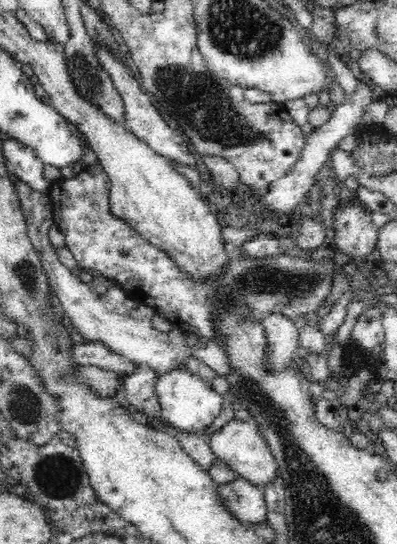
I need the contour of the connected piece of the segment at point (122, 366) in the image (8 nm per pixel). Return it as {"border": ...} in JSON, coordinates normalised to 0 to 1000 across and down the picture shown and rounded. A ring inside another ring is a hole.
{"border":[[[244,627],[202,631],[202,640],[191,640],[191,662],[202,662],[202,669],[237,671],[302,689],[327,688],[350,676],[345,669],[317,665],[302,651],[264,640],[257,629]]]}

